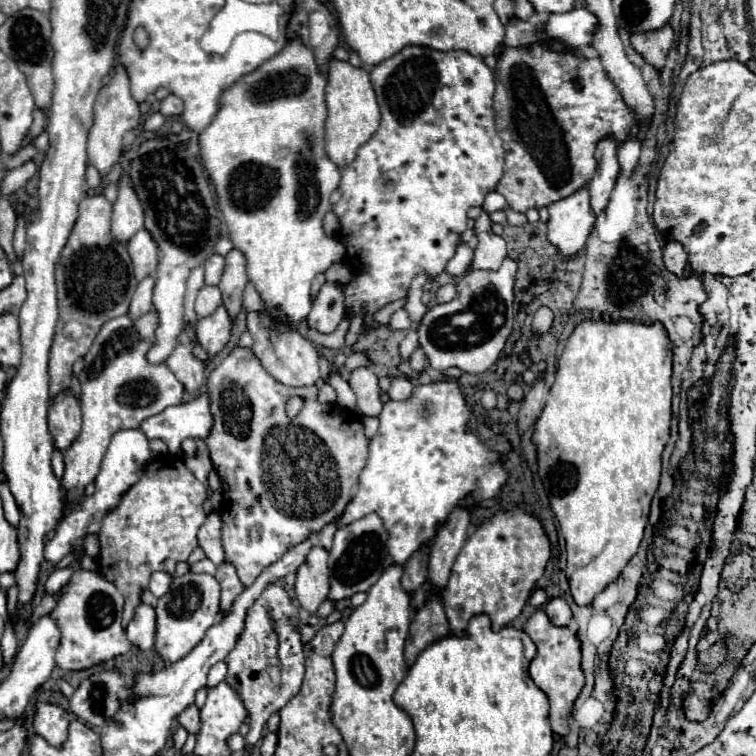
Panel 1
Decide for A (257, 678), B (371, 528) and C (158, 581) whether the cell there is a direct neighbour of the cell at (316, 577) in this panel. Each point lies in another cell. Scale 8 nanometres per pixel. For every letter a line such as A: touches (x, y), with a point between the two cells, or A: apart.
A: touches (298, 603)
B: touches (329, 574)
C: apart

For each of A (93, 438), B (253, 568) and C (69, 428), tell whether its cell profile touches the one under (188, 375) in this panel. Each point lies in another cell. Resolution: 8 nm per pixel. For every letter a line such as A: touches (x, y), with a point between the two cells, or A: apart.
A: touches (175, 377)
B: touches (204, 381)
C: apart

